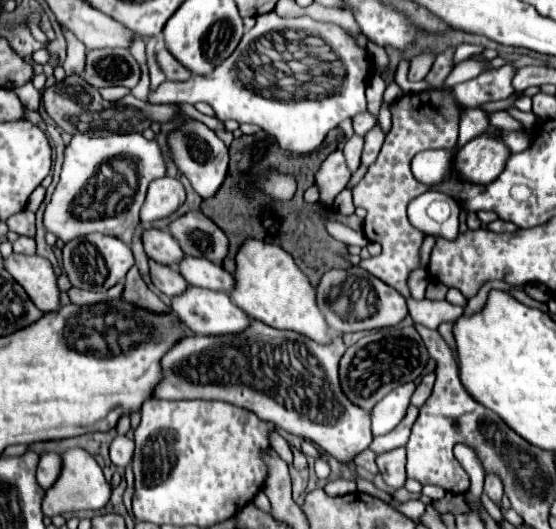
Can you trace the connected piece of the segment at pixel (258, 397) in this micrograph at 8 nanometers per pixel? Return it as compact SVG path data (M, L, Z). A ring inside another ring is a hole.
M254 320L254 324L236 336L194 336L180 340L162 360L160 360L160 382L152 390L152 398L162 400L222 400L240 408L254 412L260 420L272 422L282 430L296 434L300 438L316 442L324 452L334 456L342 464L352 464L354 458L364 452L372 442L370 414L354 406L340 390L338 382L338 362L346 346L342 338L336 338L330 346L314 344L310 338L290 332L268 328L266 324Z

